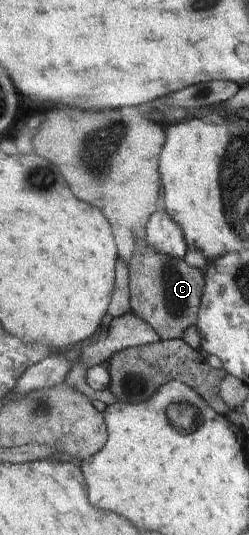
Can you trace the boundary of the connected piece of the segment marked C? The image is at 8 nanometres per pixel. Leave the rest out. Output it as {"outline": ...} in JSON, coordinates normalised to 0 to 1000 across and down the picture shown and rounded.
{"outline":[[[586,445],[550,450],[518,499],[526,583],[631,611],[655,637],[727,634],[759,609],[787,609],[827,536],[819,503],[767,499],[739,484],[631,471]]]}

